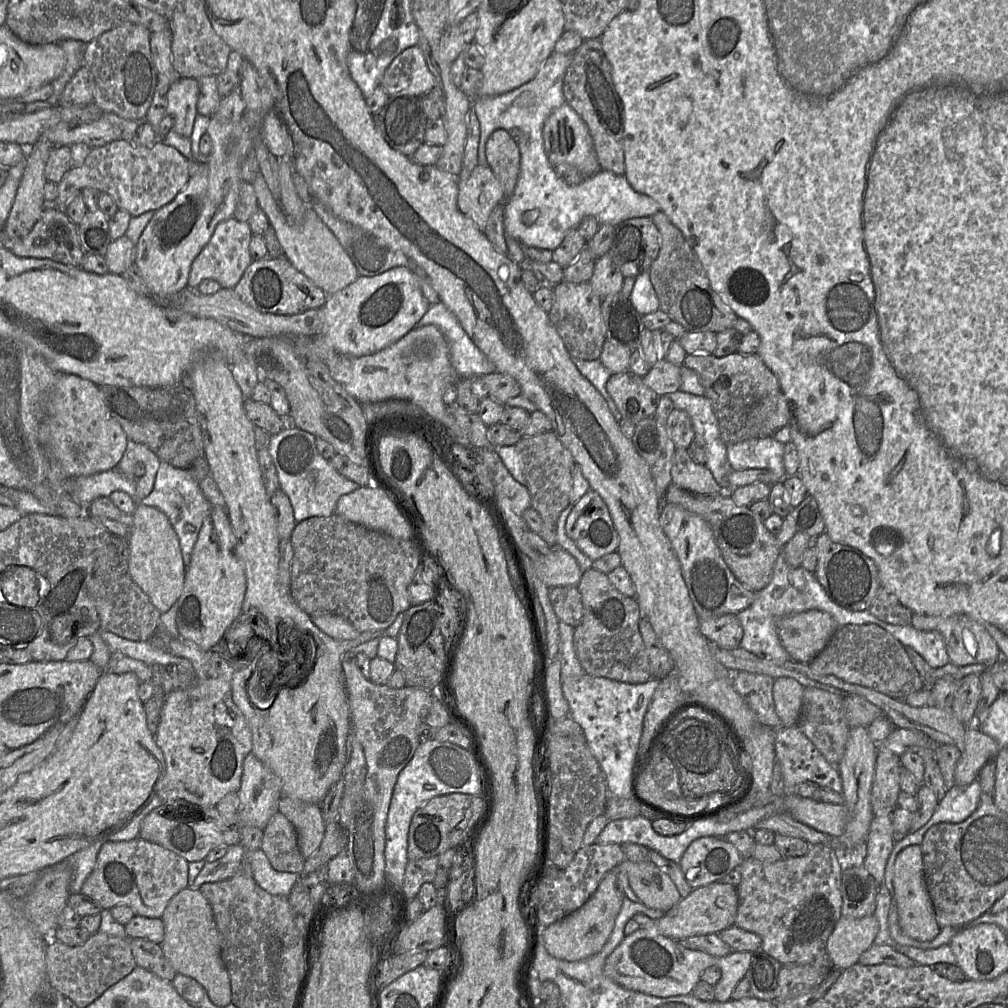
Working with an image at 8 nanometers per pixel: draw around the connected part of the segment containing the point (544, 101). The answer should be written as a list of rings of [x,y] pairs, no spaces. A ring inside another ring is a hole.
[[[553,52],[541,65],[535,77],[527,83],[509,92],[472,99],[472,109],[475,111],[480,125],[480,140],[478,148],[478,164],[488,165],[485,149],[486,143],[493,131],[504,129],[508,132],[514,128],[522,131],[524,140],[530,140],[533,134],[540,135],[542,124],[556,108],[566,100],[563,93],[563,81],[567,68],[572,62],[573,54]]]

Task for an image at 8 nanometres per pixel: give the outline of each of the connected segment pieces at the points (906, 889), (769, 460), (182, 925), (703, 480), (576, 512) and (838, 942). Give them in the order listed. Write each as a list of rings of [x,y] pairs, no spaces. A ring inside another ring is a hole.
[[[920,845],[908,846],[898,854],[894,863],[893,885],[902,932],[919,941],[933,940],[940,933],[941,928],[928,893]]]
[[[774,437],[747,439],[727,445],[727,458],[732,470],[768,469],[782,481],[787,476],[783,464],[784,448],[785,444]]]
[[[186,887],[170,899],[161,919],[165,927],[161,947],[176,972],[198,981],[215,1005],[232,1003],[230,976],[221,956],[219,932],[206,897],[199,890]]]
[[[677,447],[674,451],[671,477],[672,483],[697,495],[725,492],[705,464],[694,462],[685,448]]]
[[[589,489],[573,506],[566,533],[592,561],[617,552],[619,536],[601,496]]]
[[[875,915],[863,918],[841,916],[826,946],[834,969],[845,970],[857,963],[859,956],[874,944],[878,931]]]

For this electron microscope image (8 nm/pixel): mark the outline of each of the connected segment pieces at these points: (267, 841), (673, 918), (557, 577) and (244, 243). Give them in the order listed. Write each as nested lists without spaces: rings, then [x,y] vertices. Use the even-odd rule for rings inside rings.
[[[278,811],[263,829],[261,849],[275,870],[302,874],[306,859],[298,845],[297,831],[281,812]]]
[[[718,881],[693,889],[688,896],[682,898],[672,910],[659,919],[650,919],[641,913],[634,915],[633,919],[640,927],[656,928],[662,935],[679,941],[693,936],[718,934],[735,925],[737,908],[737,887]]]
[[[553,548],[550,554],[540,555],[533,562],[538,576],[549,588],[578,587],[583,575],[578,561],[562,548]]]
[[[232,217],[219,223],[210,240],[191,265],[188,287],[198,287],[203,280],[213,279],[222,288],[234,288],[253,261],[249,251],[252,236],[248,222],[240,222]]]

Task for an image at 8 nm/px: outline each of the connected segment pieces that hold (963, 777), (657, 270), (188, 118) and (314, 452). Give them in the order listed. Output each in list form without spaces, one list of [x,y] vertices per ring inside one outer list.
[[[976,726],[966,727],[964,748],[956,765],[954,780],[957,786],[967,786],[977,780],[982,767],[995,758],[998,743]]]
[[[658,211],[651,217],[660,233],[660,249],[649,269],[649,276],[660,303],[660,310],[689,332],[722,332],[734,328],[738,316],[712,289],[706,271],[682,232],[666,214]]]
[[[180,78],[167,93],[167,115],[173,119],[174,130],[181,136],[190,138],[198,115],[198,79]]]
[[[293,424],[271,436],[269,453],[278,473],[280,488],[291,501],[297,523],[310,517],[333,515],[339,498],[360,487],[341,475],[330,461],[318,452],[313,434]]]

